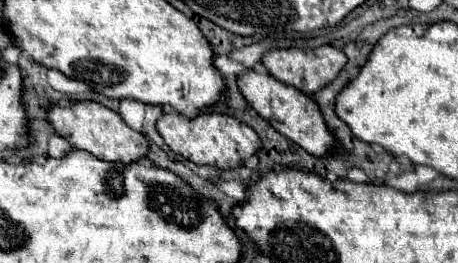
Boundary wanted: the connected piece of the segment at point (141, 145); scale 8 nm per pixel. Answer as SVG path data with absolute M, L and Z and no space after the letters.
M76 101L66 107L50 105L46 109L46 113L48 113L50 125L54 127L54 131L60 137L64 137L72 147L92 153L96 159L132 163L132 161L144 159L148 153L146 137L142 133L130 129L112 109L106 109L104 105L100 105L96 101Z

